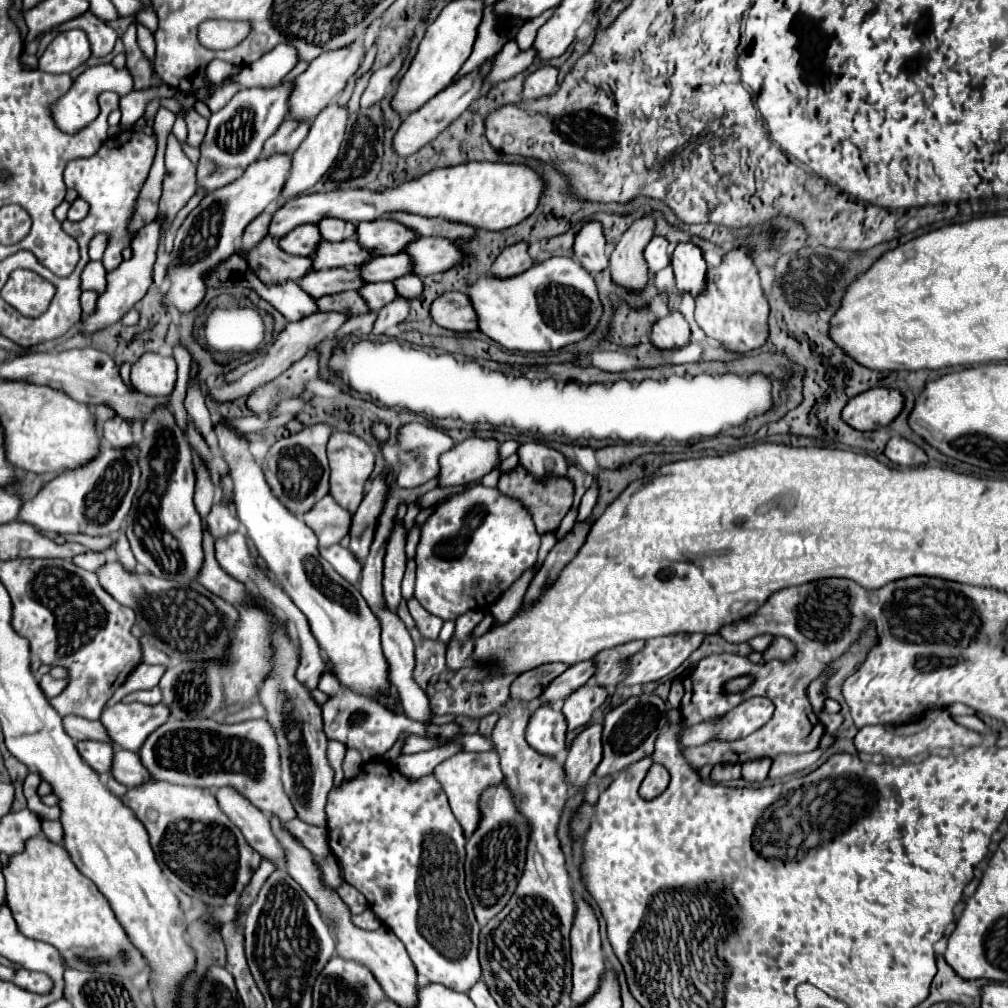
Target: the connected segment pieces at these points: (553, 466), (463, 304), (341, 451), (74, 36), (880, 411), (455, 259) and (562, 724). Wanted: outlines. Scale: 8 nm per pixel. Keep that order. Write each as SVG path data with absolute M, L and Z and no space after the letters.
M536 442L518 448L518 464L526 472L532 472L536 480L542 480L544 476L564 476L568 470L568 462L560 452Z
M446 292L432 302L432 320L454 332L478 332L476 312L468 294L464 292Z
M334 432L328 440L328 462L330 462L330 494L336 498L336 502L350 512L356 512L358 504L362 502L366 480L374 468L374 450L356 434L350 432Z
M68 30L58 34L40 56L38 68L50 74L72 72L90 58L90 42L82 30Z
M872 388L854 396L842 412L842 420L856 430L870 432L888 426L902 410L902 394L890 388Z
M418 238L406 248L406 254L414 258L414 272L422 278L446 272L468 256L448 238Z
M552 704L538 706L526 728L528 744L542 756L556 756L566 748L566 720L562 712L554 712Z

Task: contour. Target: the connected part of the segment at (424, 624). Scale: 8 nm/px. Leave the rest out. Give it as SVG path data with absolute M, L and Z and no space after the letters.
M416 598L408 600L408 610L410 610L410 614L412 614L412 618L414 618L414 622L416 622L420 634L422 634L424 638L428 638L428 640L438 640L438 634L440 634L440 628L442 628L444 622L442 622L440 618L436 618L436 616L428 614L428 612L418 604Z

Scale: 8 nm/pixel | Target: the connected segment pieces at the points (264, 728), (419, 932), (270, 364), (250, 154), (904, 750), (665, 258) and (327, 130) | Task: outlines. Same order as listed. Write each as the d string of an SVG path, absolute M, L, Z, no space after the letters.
M222 716L190 720L170 718L148 736L138 754L154 780L198 788L234 786L262 812L276 814L280 820L284 820L284 816L296 816L292 802L282 790L274 730L262 718L240 724L226 724Z
M370 760L364 764L364 768L360 770L360 774L356 778L344 778L342 784L334 786L328 794L328 804L326 804L326 822L328 822L328 836L330 836L330 850L332 854L340 860L340 866L344 868L344 880L354 886L358 892L362 892L372 908L372 912L380 918L380 922L386 928L392 928L392 932L398 936L400 942L404 942L404 948L416 968L416 972L424 978L428 978L430 982L438 982L444 984L446 988L452 988L456 992L468 992L474 982L480 978L480 962L478 962L478 932L480 926L474 918L474 910L472 910L472 902L468 898L466 886L464 886L464 846L466 846L466 838L464 832L458 824L458 820L452 816L452 810L448 808L448 798L444 796L444 790L440 788L440 784L436 784L436 776L422 776L422 778L408 778L404 774L400 774L396 770L396 766L390 760Z
M316 312L312 316L306 316L304 320L298 320L298 322L290 322L286 326L286 330L282 330L278 334L278 338L266 348L266 354L262 356L256 356L252 358L248 364L242 364L238 366L236 370L224 374L224 376L218 376L216 384L208 388L210 396L214 400L236 400L236 398L242 398L242 396L248 396L250 392L254 392L258 386L262 386L264 382L268 380L274 380L276 376L280 376L284 372L284 368L290 368L290 364L294 364L296 360L300 360L302 356L306 356L306 352L310 348L314 348L316 344L320 344L324 338L330 338L334 336L334 332L348 320L346 314L340 314L340 312Z
M292 82L274 88L244 88L234 94L234 98L208 120L208 130L200 146L200 160L196 170L196 186L206 194L238 180L248 168L248 164L260 158L264 142L276 132L280 122L288 112L288 94Z
M934 708L928 710L926 716L920 722L914 724L902 724L902 726L864 726L862 730L858 730L856 738L854 738L854 746L858 752L866 752L866 754L882 754L886 758L912 758L916 754L922 752L932 752L934 748L954 748L954 746L978 746L982 744L982 736L978 732L972 732L964 726L954 724L954 720L950 718L946 708Z
M652 236L650 244L646 246L644 250L644 258L648 262L648 268L652 274L660 272L662 268L670 266L672 264L672 254L668 250L668 242L666 238L660 238L660 236Z
M330 104L326 106L318 116L316 120L310 124L310 132L306 136L306 140L298 146L298 150L292 154L292 168L290 168L290 174L288 174L288 180L282 188L282 196L278 200L280 206L284 206L288 200L294 200L298 198L304 190L312 188L324 174L326 170L332 166L332 162L336 160L338 156L338 150L340 150L340 144L344 140L344 130L346 130L346 118L348 118L348 112L346 108L340 108L336 104Z

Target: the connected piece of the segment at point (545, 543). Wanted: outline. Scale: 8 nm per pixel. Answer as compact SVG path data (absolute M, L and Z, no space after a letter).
M546 534L546 536L542 536L542 546L540 546L540 554L538 554L538 562L536 562L536 572L540 570L540 566L542 566L542 562L544 562L544 558L548 556L548 552L552 550L552 546L556 544L556 538L554 538L554 534Z

